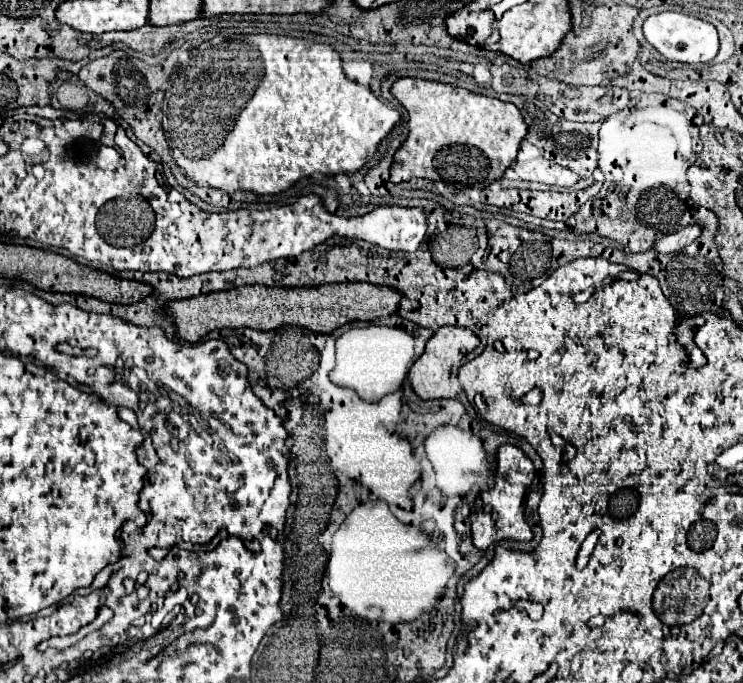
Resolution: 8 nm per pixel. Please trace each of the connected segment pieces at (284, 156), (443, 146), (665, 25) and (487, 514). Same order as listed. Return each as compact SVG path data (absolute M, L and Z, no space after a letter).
M248 35L248 41L250 45L254 45L262 57L262 63L264 63L264 73L262 73L262 79L258 83L258 89L252 93L250 101L246 103L246 107L242 109L242 113L236 117L236 125L234 129L222 137L222 145L220 149L214 149L214 153L206 153L206 157L190 157L190 153L174 153L174 161L180 169L184 169L186 175L190 175L196 183L208 183L212 187L218 187L218 189L224 189L226 193L234 193L238 189L252 189L260 195L272 195L272 193L280 193L284 189L278 189L278 185L286 185L286 189L296 183L298 179L302 177L310 177L314 173L322 173L322 175L338 175L338 173L356 173L376 151L378 143L392 131L392 127L398 123L400 119L400 113L388 105L384 105L368 87L356 83L356 81L350 81L344 71L342 71L342 63L340 63L340 53L328 45L328 43L316 43L316 41L306 41L306 39L300 39L300 37L286 37L286 35Z
M416 77L396 79L390 91L406 107L410 117L408 137L398 147L390 167L392 183L424 177L456 187L490 185L500 179L504 169L516 159L520 141L526 135L526 123L514 103Z
M658 13L644 21L644 37L646 41L660 51L670 61L680 63L710 63L718 55L718 33L716 27L708 21L686 13Z
M502 445L498 449L496 457L496 483L490 491L482 493L484 509L482 513L476 513L470 517L472 521L472 543L476 549L488 549L492 543L500 539L512 539L512 541L522 541L528 543L534 539L532 529L528 527L524 519L524 503L528 489L534 479L534 465L532 461L514 445Z

